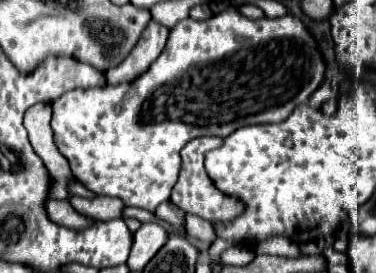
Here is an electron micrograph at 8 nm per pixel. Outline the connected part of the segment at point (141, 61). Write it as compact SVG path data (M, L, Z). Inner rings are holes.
M150 22L148 30L144 30L140 42L136 44L136 50L132 50L132 54L120 66L106 72L108 84L118 86L124 82L134 82L138 76L142 76L150 68L150 64L162 54L168 34L168 28Z

